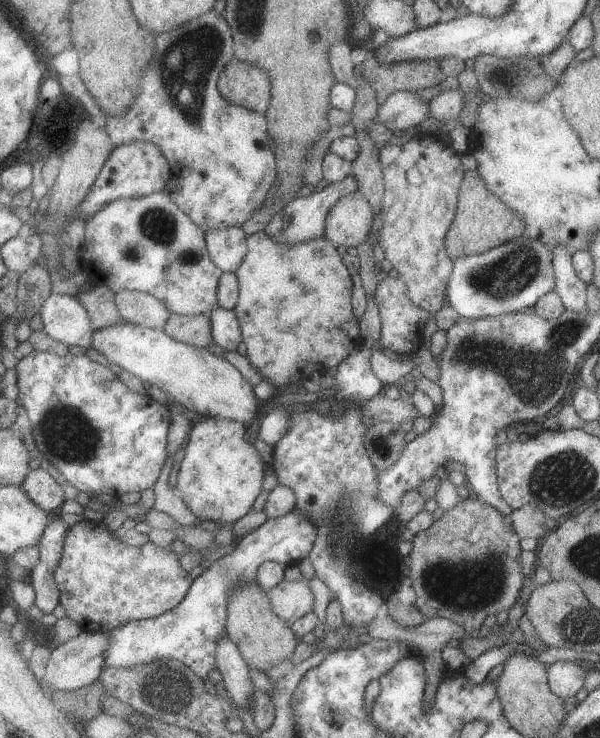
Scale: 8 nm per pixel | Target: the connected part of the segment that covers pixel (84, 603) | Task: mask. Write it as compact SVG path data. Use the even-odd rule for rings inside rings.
M85 521L73 525L66 538L61 564L55 578L61 592L60 602L66 614L79 622L85 631L115 630L127 622L157 618L181 604L190 592L194 579L179 562L180 556L154 543L134 547L124 542L121 532L109 530L102 521Z

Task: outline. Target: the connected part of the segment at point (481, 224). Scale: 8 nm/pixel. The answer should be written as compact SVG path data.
M478 168L466 172L461 186L459 206L455 222L447 234L447 248L450 256L457 260L461 256L473 256L489 252L492 248L509 244L526 235L527 223L516 210L507 206L493 194Z

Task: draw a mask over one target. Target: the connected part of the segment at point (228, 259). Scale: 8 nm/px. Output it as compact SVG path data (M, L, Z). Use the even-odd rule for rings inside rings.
M239 227L206 231L211 258L224 273L236 273L249 254L248 234Z

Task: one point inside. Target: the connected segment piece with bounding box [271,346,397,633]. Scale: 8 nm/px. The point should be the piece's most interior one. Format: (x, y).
(324, 460)

